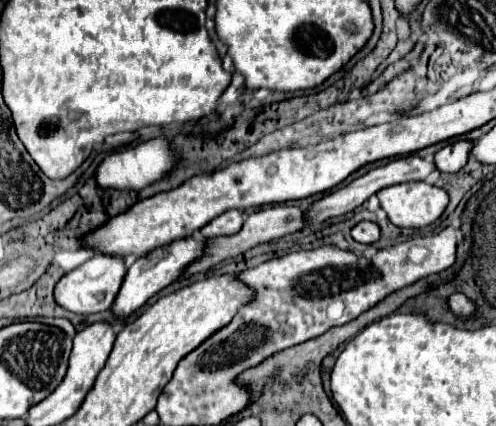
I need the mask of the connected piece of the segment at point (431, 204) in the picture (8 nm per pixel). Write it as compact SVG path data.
M424 181L400 183L376 193L382 209L396 227L422 229L432 225L448 207L448 193Z

